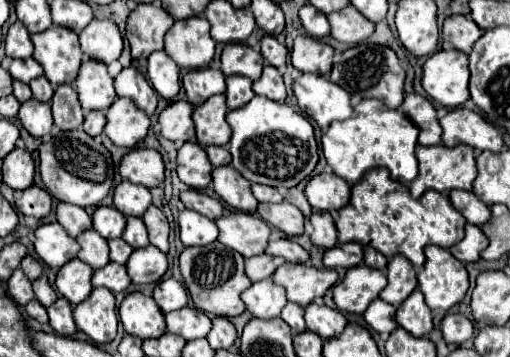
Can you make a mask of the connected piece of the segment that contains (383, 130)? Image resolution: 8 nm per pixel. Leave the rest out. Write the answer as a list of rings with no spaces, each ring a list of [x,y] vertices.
[[[361,100],[351,118],[331,122],[321,138],[321,146],[331,170],[349,184],[359,182],[359,178],[373,168],[387,168],[393,180],[409,184],[417,176],[417,134],[417,126],[403,116],[401,110],[391,110],[379,100]]]

